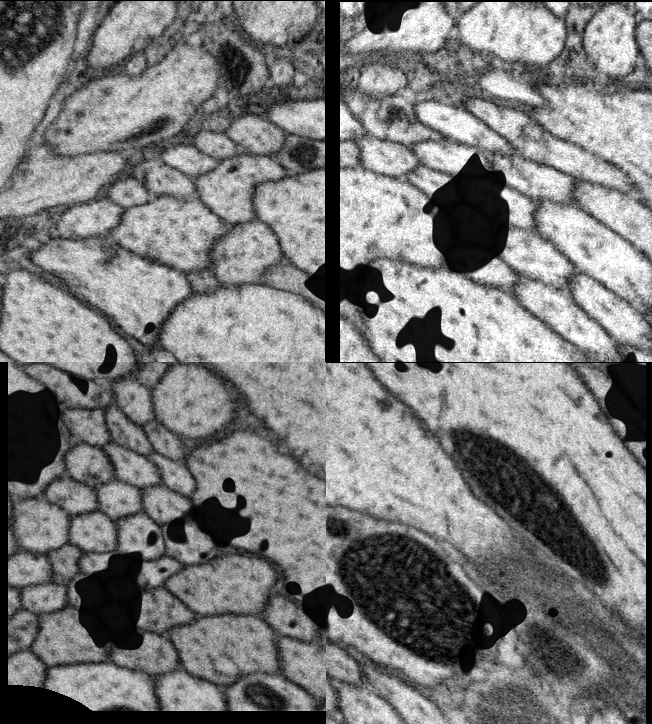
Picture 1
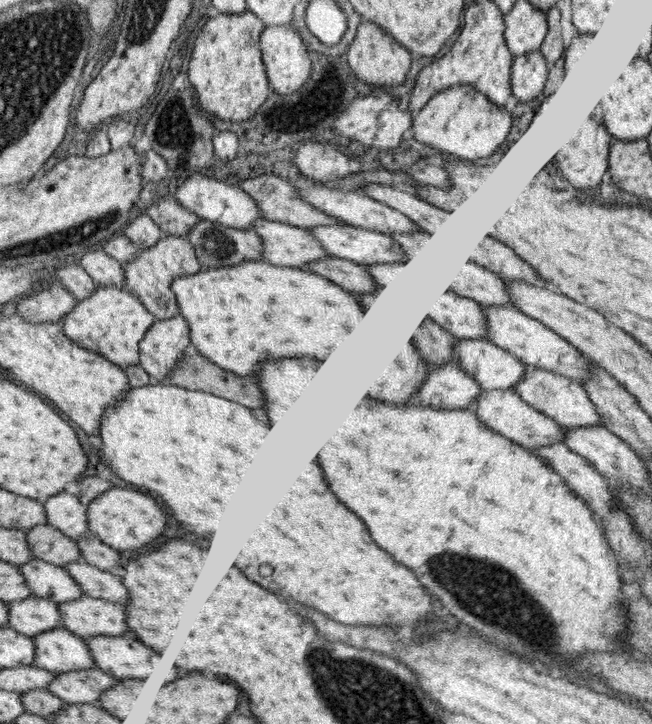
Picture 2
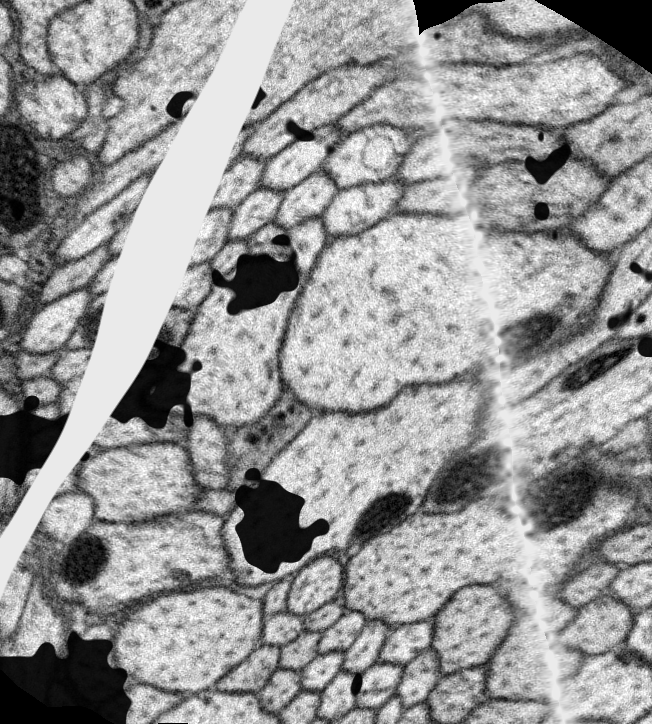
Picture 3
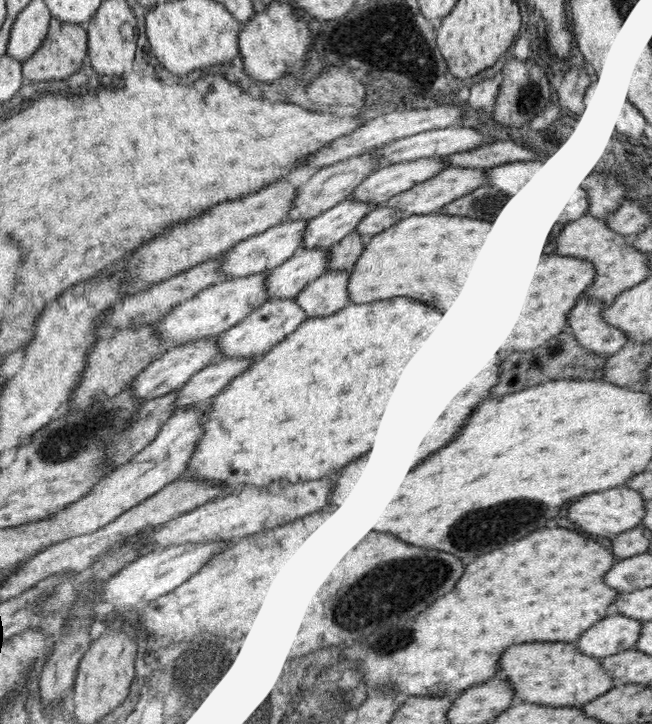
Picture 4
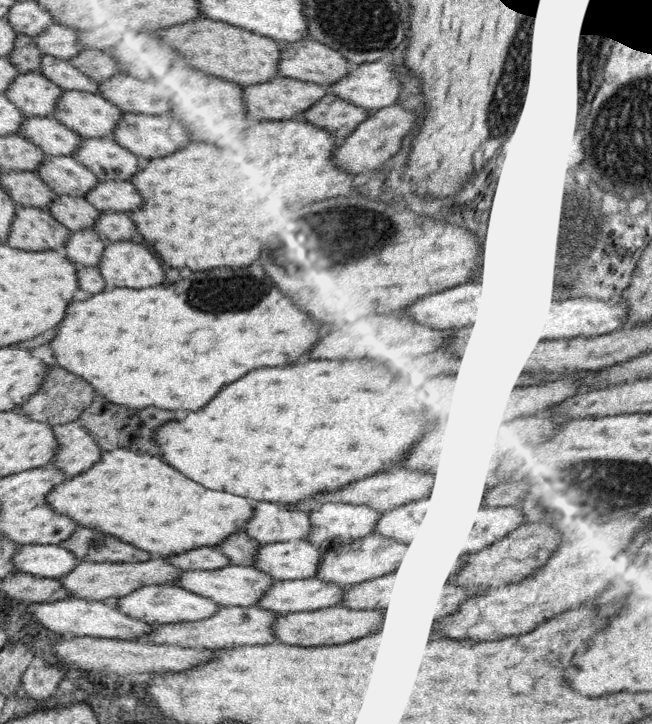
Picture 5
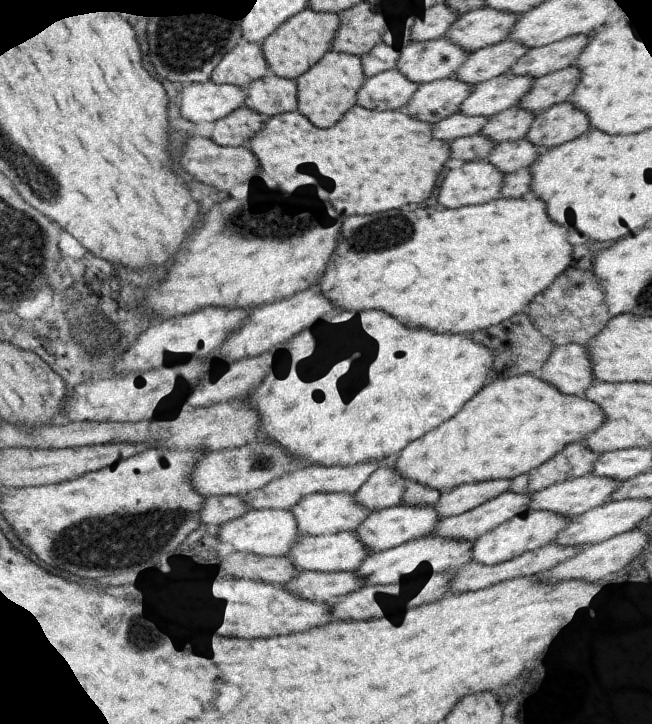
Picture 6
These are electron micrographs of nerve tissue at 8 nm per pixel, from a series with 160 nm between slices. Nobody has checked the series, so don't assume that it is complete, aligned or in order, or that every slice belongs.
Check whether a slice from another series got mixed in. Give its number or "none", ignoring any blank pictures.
none

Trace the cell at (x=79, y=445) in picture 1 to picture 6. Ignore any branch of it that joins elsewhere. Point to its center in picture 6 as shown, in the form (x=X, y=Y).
(x=543, y=60)

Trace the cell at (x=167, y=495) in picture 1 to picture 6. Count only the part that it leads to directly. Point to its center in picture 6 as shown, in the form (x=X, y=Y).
(x=436, y=100)

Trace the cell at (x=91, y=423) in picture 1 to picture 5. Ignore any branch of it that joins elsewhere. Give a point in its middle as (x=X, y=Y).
(x=30, y=189)

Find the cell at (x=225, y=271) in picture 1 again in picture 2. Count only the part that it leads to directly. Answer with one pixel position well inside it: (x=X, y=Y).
(x=164, y=344)

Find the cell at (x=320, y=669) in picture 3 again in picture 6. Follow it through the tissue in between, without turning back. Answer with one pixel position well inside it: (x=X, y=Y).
(x=502, y=92)

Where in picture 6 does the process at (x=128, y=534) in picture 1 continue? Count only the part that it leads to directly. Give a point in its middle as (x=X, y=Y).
(x=423, y=62)

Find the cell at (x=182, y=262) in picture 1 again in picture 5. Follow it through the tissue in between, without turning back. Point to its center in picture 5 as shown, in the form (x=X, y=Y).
(x=2, y=443)

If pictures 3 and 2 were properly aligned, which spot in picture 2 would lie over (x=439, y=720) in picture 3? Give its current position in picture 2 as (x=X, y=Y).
(x=34, y=712)

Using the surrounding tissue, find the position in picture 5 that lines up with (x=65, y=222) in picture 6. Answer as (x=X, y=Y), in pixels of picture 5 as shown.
(x=492, y=157)

